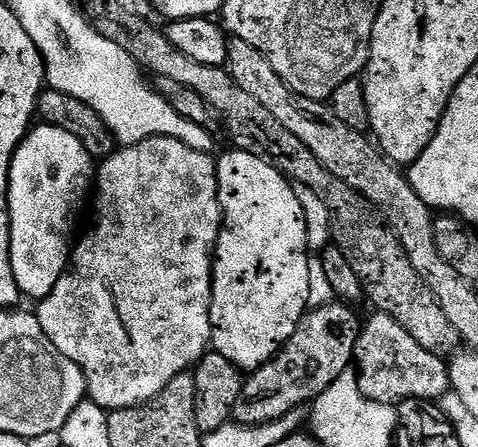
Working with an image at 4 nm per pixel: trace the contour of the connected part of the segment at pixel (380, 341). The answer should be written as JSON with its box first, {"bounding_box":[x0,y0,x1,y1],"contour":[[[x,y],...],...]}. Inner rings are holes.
{"bounding_box":[354,313,451,405],"contour":[[[375,313],[371,320],[362,324],[359,340],[355,346],[354,366],[359,376],[359,388],[365,397],[369,397],[375,403],[390,403],[398,405],[407,399],[421,399],[424,401],[439,401],[451,391],[451,373],[448,364],[442,358],[429,349],[417,345],[413,337],[393,317],[382,313]]]}

